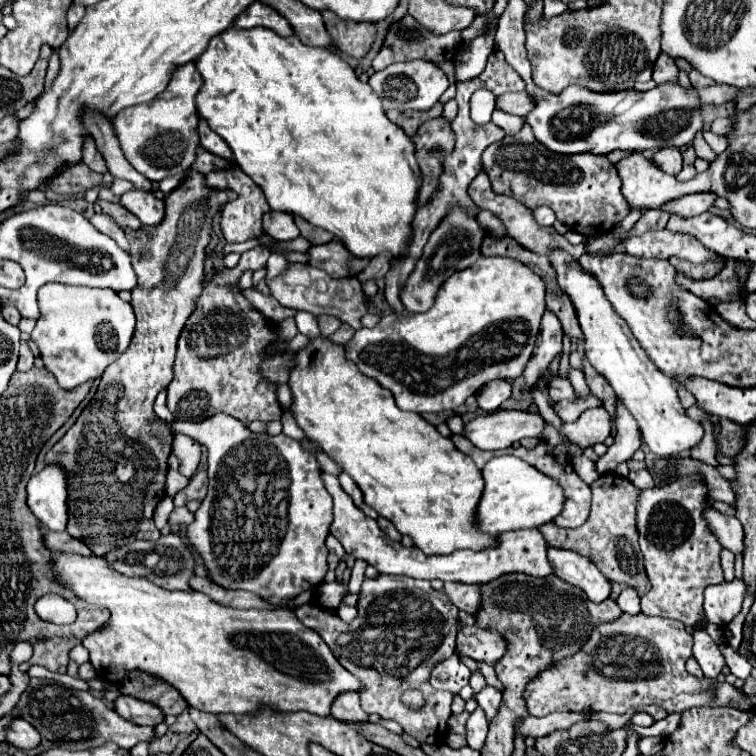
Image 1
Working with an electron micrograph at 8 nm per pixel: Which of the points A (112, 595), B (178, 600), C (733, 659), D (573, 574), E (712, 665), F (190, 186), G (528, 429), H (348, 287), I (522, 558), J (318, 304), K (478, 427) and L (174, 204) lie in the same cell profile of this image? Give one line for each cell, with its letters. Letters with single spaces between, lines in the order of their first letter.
A B
C
D
E
F L
G K
H J
I

